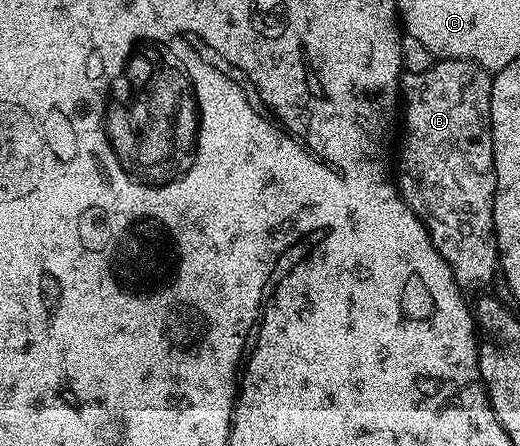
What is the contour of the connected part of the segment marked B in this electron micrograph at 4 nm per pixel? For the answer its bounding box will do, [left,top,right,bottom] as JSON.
[396,59,500,290]

